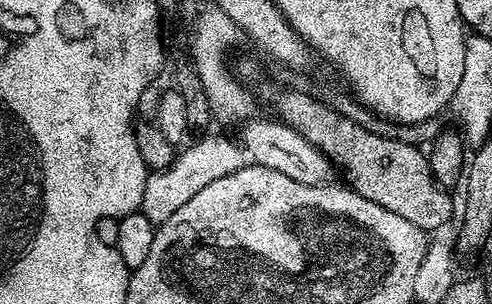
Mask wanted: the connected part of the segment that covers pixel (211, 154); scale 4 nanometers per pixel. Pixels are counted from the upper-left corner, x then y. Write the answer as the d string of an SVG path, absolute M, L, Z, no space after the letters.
M205 133L201 137L205 138L193 146L185 145L177 153L175 161L165 170L154 170L149 173L139 209L139 213L144 214L146 220L153 224L170 220L170 216L174 216L174 212L178 212L178 208L182 208L182 204L192 199L201 188L206 188L206 184L212 183L213 180L222 180L222 176L230 176L230 172L238 172L238 168L246 165L244 148L239 141L231 142L220 134L212 133Z

